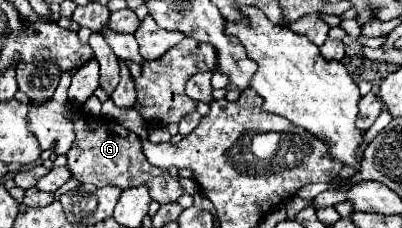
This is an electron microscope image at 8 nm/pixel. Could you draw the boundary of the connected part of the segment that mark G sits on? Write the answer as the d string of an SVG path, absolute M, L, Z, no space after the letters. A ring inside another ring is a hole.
M69 105L69 115L75 123L75 141L73 147L67 153L67 167L75 179L79 179L83 185L95 185L95 187L139 187L145 185L151 191L151 199L157 203L173 203L183 195L183 187L179 185L179 177L171 177L169 171L153 167L143 151L141 151L141 141L135 133L127 131L121 123L109 121L109 119L97 119L93 121L89 115L83 111L75 109Z

